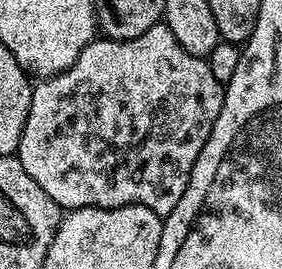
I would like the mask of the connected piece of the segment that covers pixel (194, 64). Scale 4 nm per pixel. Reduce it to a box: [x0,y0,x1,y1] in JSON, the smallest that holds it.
[17,24,224,218]

